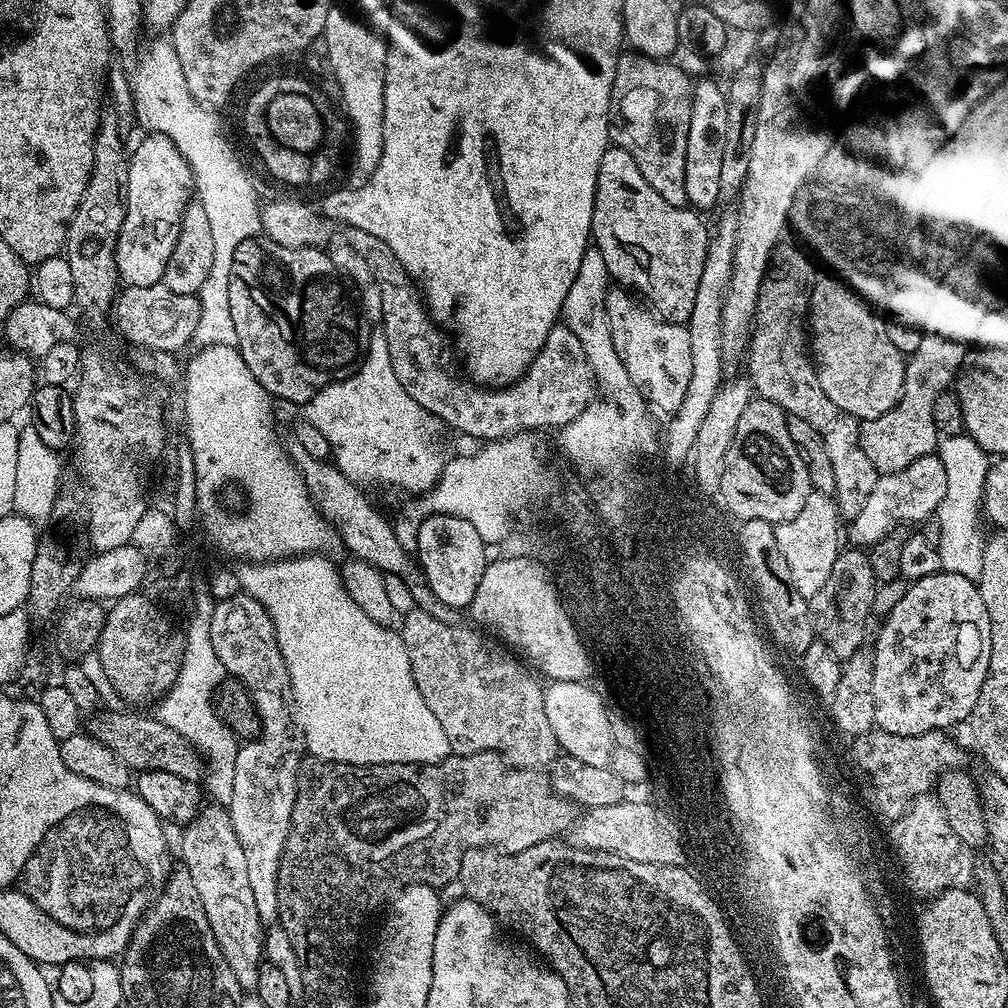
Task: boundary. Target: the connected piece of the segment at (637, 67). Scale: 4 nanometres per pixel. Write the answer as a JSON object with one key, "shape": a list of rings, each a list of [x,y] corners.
{"shape":[[[628,50],[616,62],[616,73],[612,83],[612,105],[608,108],[608,138],[615,147],[626,150],[634,158],[642,178],[670,202],[670,206],[685,207],[686,186],[686,138],[690,130],[690,110],[692,109],[693,77],[688,77],[678,65],[667,59],[656,59],[642,53]]]}

